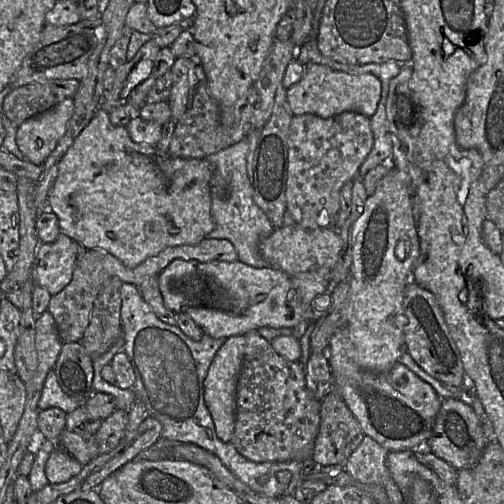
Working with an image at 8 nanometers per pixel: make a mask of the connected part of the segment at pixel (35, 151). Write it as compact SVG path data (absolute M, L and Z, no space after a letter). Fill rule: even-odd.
M67 98L52 109L23 122L16 143L25 159L42 166L66 132L74 112L74 99Z

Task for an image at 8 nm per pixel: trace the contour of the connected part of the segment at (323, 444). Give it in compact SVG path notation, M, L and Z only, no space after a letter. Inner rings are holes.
M334 389L322 399L320 418L312 459L318 466L343 466L365 434Z

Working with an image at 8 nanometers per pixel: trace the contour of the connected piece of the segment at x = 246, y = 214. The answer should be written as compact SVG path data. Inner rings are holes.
M245 138L239 143L205 158L213 167L211 213L215 223L215 228L207 238L229 240L238 253L239 261L254 268L266 268L269 267L269 264L262 257L259 245L275 228L265 212L254 201L254 190L247 172L249 149L250 141Z

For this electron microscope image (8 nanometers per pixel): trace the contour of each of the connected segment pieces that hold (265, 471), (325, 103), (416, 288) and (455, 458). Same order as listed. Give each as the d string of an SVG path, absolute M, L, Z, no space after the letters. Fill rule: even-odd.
M122 284L121 300L123 339L126 342L124 353L136 376L132 390L144 403L147 416L156 418L162 424L161 438L140 452L132 462L169 459L173 445L180 442L192 443L217 455L238 479L252 490L269 497L283 495L285 487L278 481L277 474L283 470L290 471L292 477L286 487L286 494L293 495L305 478L302 461L253 462L243 457L231 442L223 442L216 434L211 413L204 400L204 380L217 351L227 338L216 339L203 334L200 341L192 340L178 326L161 321L143 299L139 287L134 284ZM262 475L267 476L267 483L264 485L258 483L258 478Z
M309 62L300 81L287 89L287 100L294 116L306 113L331 118L348 111L367 117L375 114L381 98L381 81L370 73L354 75Z
M409 283L404 289L402 308L408 319L403 329L407 352L434 379L447 386L465 387L468 379L461 356L435 295L417 283Z
M442 398L426 448L459 470L475 466L484 447L483 429L473 407L457 398Z

